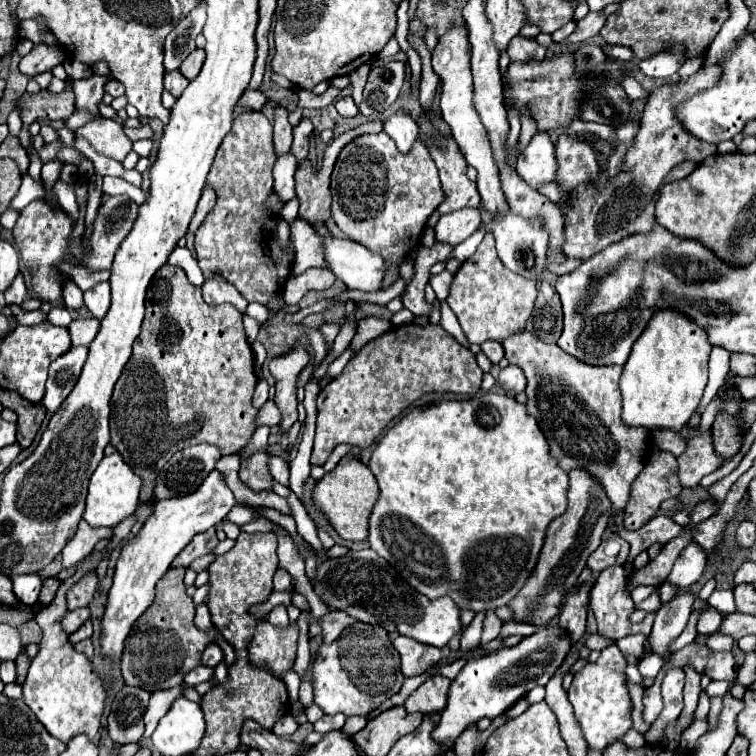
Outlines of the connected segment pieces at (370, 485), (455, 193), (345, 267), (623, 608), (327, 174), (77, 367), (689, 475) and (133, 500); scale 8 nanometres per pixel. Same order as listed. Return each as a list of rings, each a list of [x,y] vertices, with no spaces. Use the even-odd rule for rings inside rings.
[[[347,454],[339,460],[339,464],[331,472],[325,472],[325,476],[317,480],[311,492],[311,498],[313,498],[315,508],[319,508],[325,514],[329,524],[335,528],[335,532],[343,540],[359,542],[367,538],[369,514],[371,514],[371,506],[375,504],[377,494],[379,494],[379,488],[377,488],[377,480],[373,472],[355,454]]]
[[[423,110],[423,112],[421,112],[421,116],[417,118],[417,124],[419,124],[421,134],[425,136],[425,144],[427,144],[429,152],[431,152],[431,158],[433,158],[433,162],[435,162],[437,168],[439,168],[439,178],[441,178],[441,184],[443,184],[443,190],[445,190],[445,196],[447,196],[445,202],[437,208],[439,214],[442,215],[453,210],[459,210],[459,208],[465,208],[465,206],[469,206],[469,208],[479,208],[481,196],[479,196],[479,192],[477,192],[477,184],[467,178],[467,160],[465,160],[463,152],[459,150],[455,138],[453,138],[453,136],[447,136],[447,134],[441,134],[441,132],[437,130],[437,126],[435,126],[433,120],[431,120],[431,112],[429,112],[429,110]]]
[[[329,234],[323,238],[323,254],[327,268],[347,286],[355,290],[379,290],[383,280],[383,258],[371,254],[363,244],[341,240]]]
[[[609,566],[607,570],[603,570],[597,576],[595,586],[591,590],[591,598],[589,598],[589,608],[595,612],[595,620],[597,620],[599,634],[605,636],[605,638],[621,640],[623,636],[637,634],[637,632],[641,632],[645,636],[651,634],[651,626],[653,626],[655,614],[647,614],[647,618],[641,624],[633,624],[629,620],[631,614],[635,612],[635,604],[631,600],[631,594],[627,594],[627,576],[625,576],[625,570],[621,566]]]
[[[373,120],[373,122],[365,122],[365,124],[357,126],[357,128],[351,128],[351,130],[343,132],[343,134],[339,134],[337,138],[333,138],[331,144],[327,146],[325,154],[323,154],[323,166],[321,166],[319,172],[313,172],[313,168],[311,168],[311,164],[309,164],[307,160],[301,164],[301,168],[299,168],[297,174],[295,174],[295,192],[297,192],[297,198],[299,198],[299,202],[301,202],[301,206],[299,206],[299,216],[301,216],[303,220],[307,220],[309,224],[313,224],[313,222],[315,222],[315,224],[321,224],[321,222],[325,222],[325,220],[331,216],[331,210],[329,210],[329,206],[331,206],[329,182],[331,182],[331,172],[333,172],[333,166],[335,166],[335,160],[337,160],[339,152],[341,152],[349,142],[353,142],[353,140],[359,138],[359,136],[383,132],[383,126],[385,126],[383,120]]]
[[[71,346],[65,354],[61,354],[51,362],[47,390],[41,400],[49,412],[55,412],[73,390],[85,364],[85,358],[87,358],[87,346]]]
[[[685,424],[679,430],[679,436],[685,438],[687,448],[681,456],[677,456],[679,462],[679,480],[685,488],[699,486],[699,480],[723,464],[723,456],[715,452],[713,448],[713,428],[701,430],[699,426]]]
[[[119,452],[105,456],[89,480],[89,494],[87,494],[87,506],[85,506],[83,520],[93,528],[117,526],[123,518],[127,518],[135,512],[135,508],[139,504],[139,488],[141,488],[141,480],[123,462]]]

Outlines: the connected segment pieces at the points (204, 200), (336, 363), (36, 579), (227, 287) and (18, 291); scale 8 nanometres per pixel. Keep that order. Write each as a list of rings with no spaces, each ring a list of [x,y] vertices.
[[[205,186],[205,188],[203,188],[203,194],[201,194],[201,200],[199,200],[199,204],[197,204],[197,212],[195,212],[193,220],[191,220],[189,232],[193,232],[193,230],[199,228],[199,224],[203,222],[203,218],[207,216],[207,212],[209,212],[213,206],[215,206],[215,192],[213,192],[211,186]]]
[[[347,348],[341,356],[337,356],[331,364],[329,364],[329,368],[327,368],[327,376],[331,376],[331,378],[337,378],[341,372],[343,372],[343,368],[345,368],[345,364],[349,362],[349,358],[351,358],[353,354],[351,354],[351,348]]]
[[[23,574],[19,578],[13,578],[13,592],[21,602],[27,602],[29,606],[37,602],[41,592],[41,576],[37,574]]]
[[[219,272],[209,280],[205,280],[203,284],[203,300],[207,304],[223,304],[223,302],[229,302],[233,304],[235,308],[239,308],[239,312],[245,312],[247,308],[247,300],[235,290],[235,286],[231,286],[229,282],[225,282]]]
[[[19,274],[13,280],[11,288],[5,290],[5,300],[7,300],[7,304],[21,304],[25,300],[25,296],[27,296],[27,286],[25,286],[25,280],[23,280],[23,274]]]

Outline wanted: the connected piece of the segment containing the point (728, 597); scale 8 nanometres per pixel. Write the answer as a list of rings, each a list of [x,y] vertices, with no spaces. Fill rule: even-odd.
[[[715,590],[709,600],[711,606],[715,606],[721,614],[729,614],[735,610],[735,602],[733,602],[733,592],[731,590]]]

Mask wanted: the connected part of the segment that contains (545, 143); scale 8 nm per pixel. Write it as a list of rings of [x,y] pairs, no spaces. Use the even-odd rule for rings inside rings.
[[[537,132],[525,150],[517,158],[517,174],[531,186],[537,188],[545,182],[555,182],[555,150],[553,142],[545,132]]]

